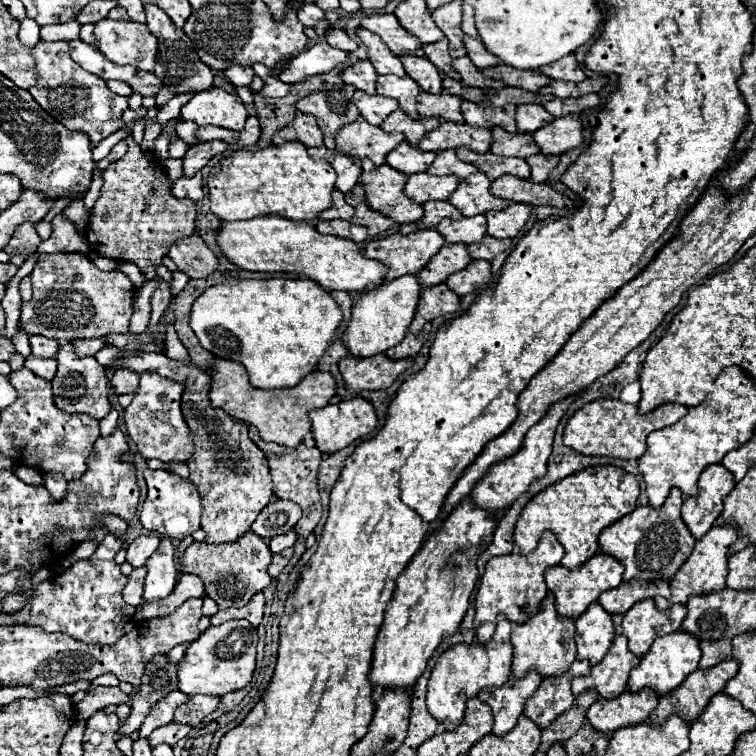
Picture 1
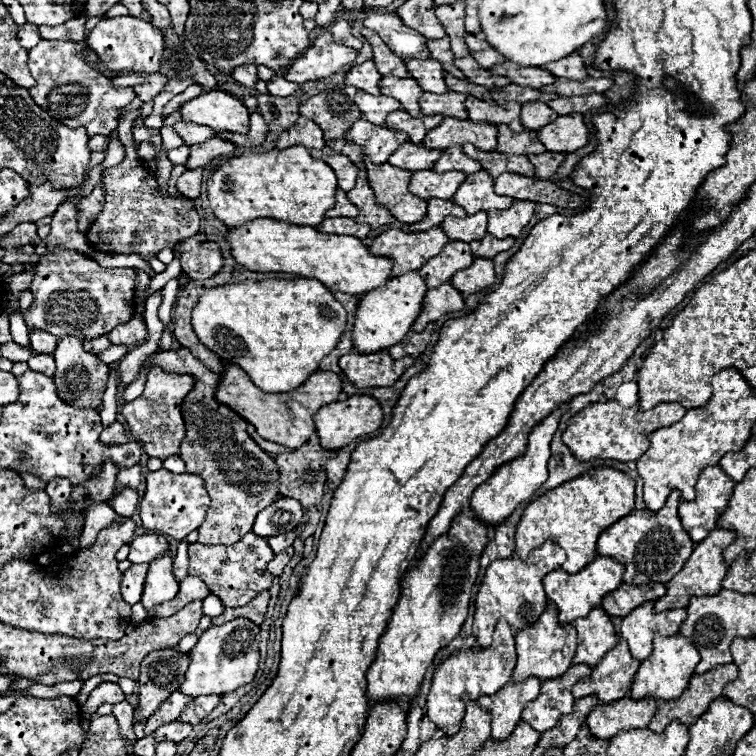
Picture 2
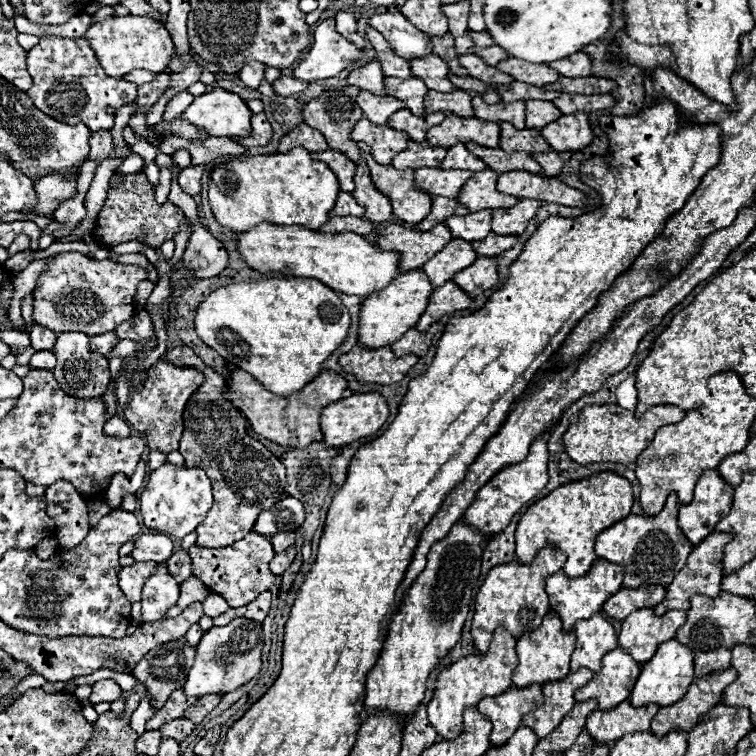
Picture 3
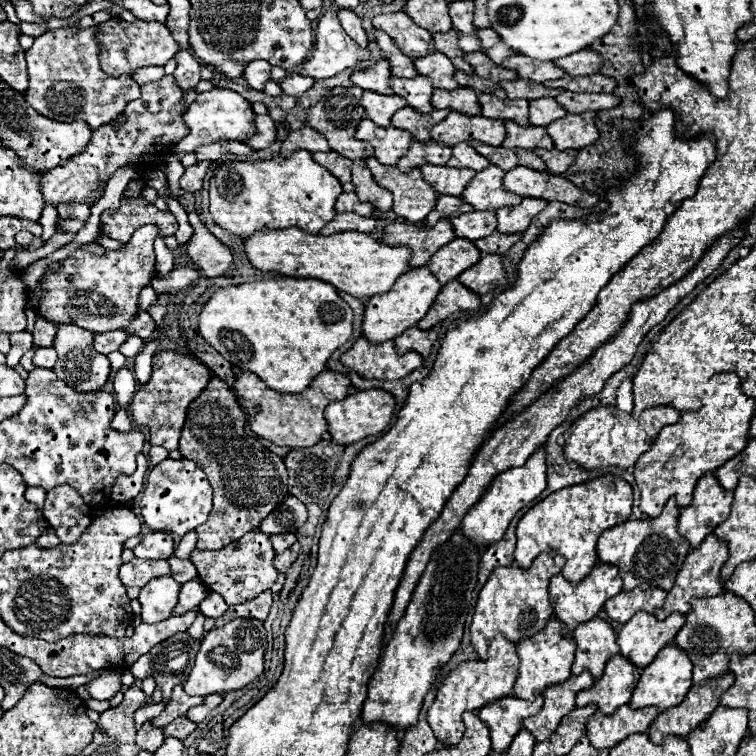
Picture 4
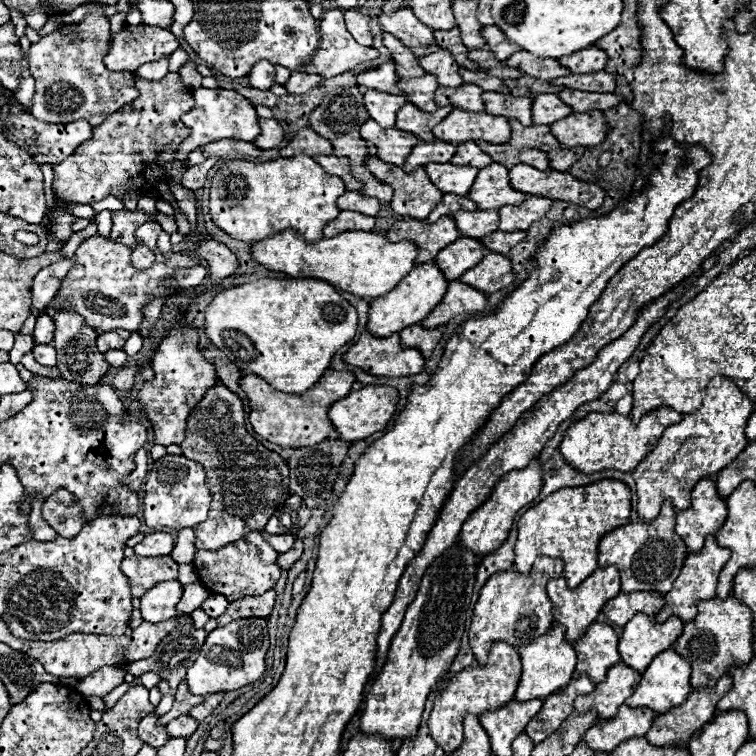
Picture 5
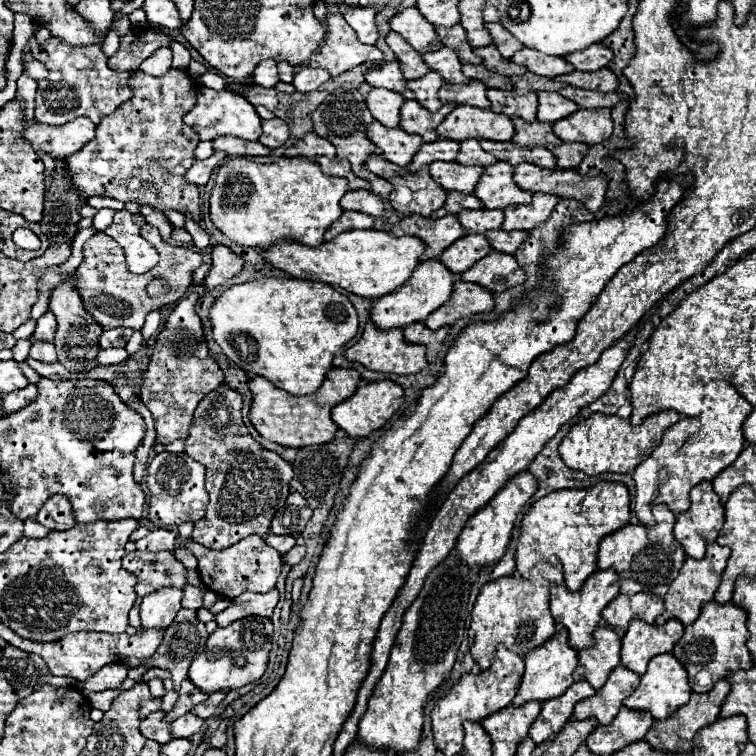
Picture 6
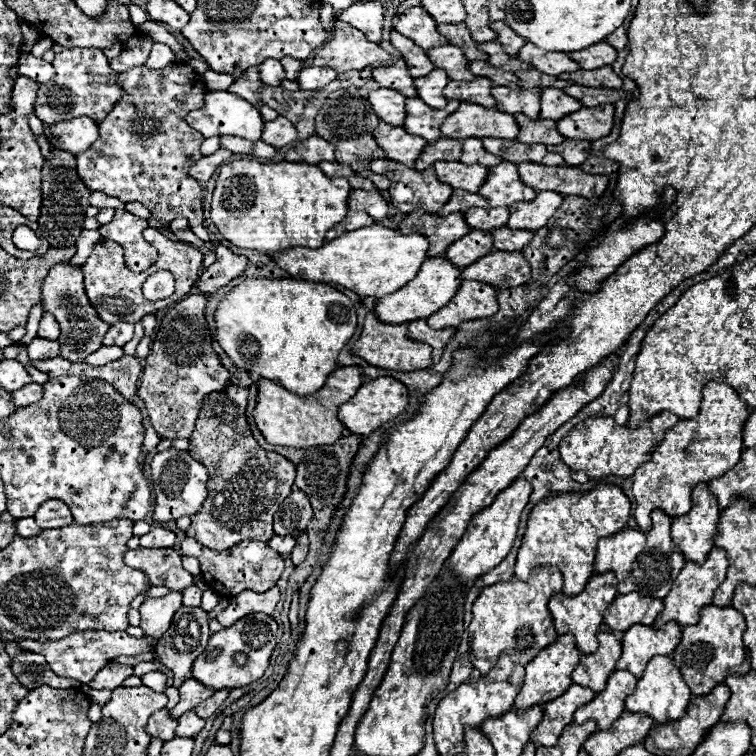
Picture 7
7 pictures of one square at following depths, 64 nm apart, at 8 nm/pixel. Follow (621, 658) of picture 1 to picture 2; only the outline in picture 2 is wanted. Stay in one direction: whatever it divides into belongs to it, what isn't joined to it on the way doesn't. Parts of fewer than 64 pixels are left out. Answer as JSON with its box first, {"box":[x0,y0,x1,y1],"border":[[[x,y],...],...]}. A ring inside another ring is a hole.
{"box":[572,638,640,702],"border":[[[620,638],[618,644],[602,658],[602,662],[592,668],[588,680],[576,682],[572,686],[572,694],[576,698],[594,694],[600,702],[620,700],[628,694],[632,686],[632,676],[640,664],[636,658],[632,658],[628,644]]]}

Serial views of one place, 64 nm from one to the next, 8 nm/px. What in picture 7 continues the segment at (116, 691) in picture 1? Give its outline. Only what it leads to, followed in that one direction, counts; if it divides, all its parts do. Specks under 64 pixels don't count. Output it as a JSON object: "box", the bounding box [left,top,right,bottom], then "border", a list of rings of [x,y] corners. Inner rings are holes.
{"box":[88,664,132,690],"border":[[[110,664],[110,666],[104,666],[96,678],[92,682],[88,682],[90,688],[96,688],[96,690],[102,690],[102,688],[108,688],[108,690],[114,690],[118,686],[122,686],[122,682],[132,676],[132,666],[124,666],[124,664]]]}

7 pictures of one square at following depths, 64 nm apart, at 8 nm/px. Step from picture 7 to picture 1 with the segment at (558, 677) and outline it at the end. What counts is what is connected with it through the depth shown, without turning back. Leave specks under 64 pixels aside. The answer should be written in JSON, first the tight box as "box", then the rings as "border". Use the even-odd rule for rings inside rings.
{"box":[512,592,576,676],"border":[[[552,592],[540,604],[540,612],[526,620],[524,624],[516,624],[512,628],[512,646],[514,646],[514,660],[512,660],[512,674],[524,676],[528,670],[538,670],[540,676],[558,676],[560,672],[568,670],[570,664],[576,660],[576,644],[574,644],[574,620],[560,618],[556,612],[556,600]]]}

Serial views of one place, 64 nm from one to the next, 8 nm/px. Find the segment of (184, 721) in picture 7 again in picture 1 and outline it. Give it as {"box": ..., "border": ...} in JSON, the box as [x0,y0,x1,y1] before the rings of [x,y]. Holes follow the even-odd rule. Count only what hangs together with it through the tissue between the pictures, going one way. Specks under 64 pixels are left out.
{"box":[148,724,192,746],"border":[[[166,724],[166,726],[160,726],[156,728],[150,736],[148,736],[148,742],[150,746],[156,746],[156,744],[170,744],[174,746],[178,740],[182,740],[192,728],[186,726],[186,724]]]}

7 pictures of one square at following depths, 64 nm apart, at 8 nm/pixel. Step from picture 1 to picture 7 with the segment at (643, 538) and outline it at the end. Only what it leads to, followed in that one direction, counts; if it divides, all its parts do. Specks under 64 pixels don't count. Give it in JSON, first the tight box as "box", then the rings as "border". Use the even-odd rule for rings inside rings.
{"box":[594,508,686,598],"border":[[[656,508],[652,512],[652,522],[654,526],[648,532],[624,528],[618,534],[612,534],[598,542],[594,572],[596,574],[614,572],[618,578],[618,594],[640,592],[644,596],[664,598],[670,592],[680,568],[686,562],[682,550],[670,538],[672,518],[666,516],[666,512],[662,512],[660,508]]]}

